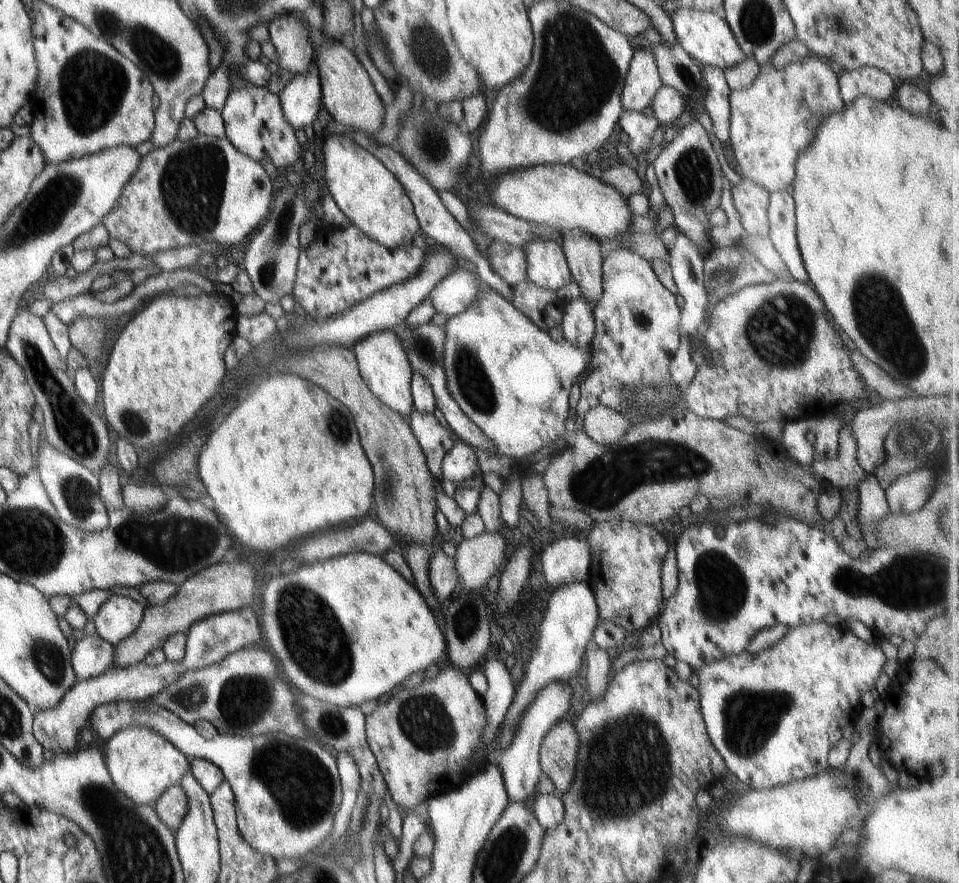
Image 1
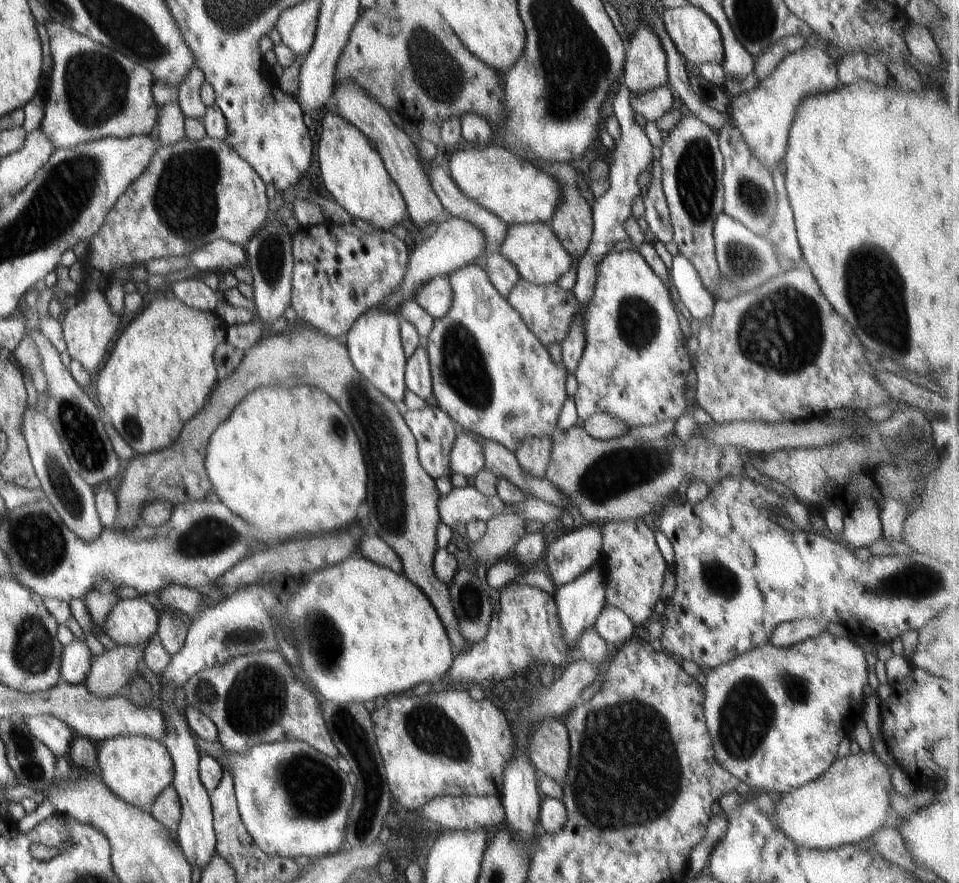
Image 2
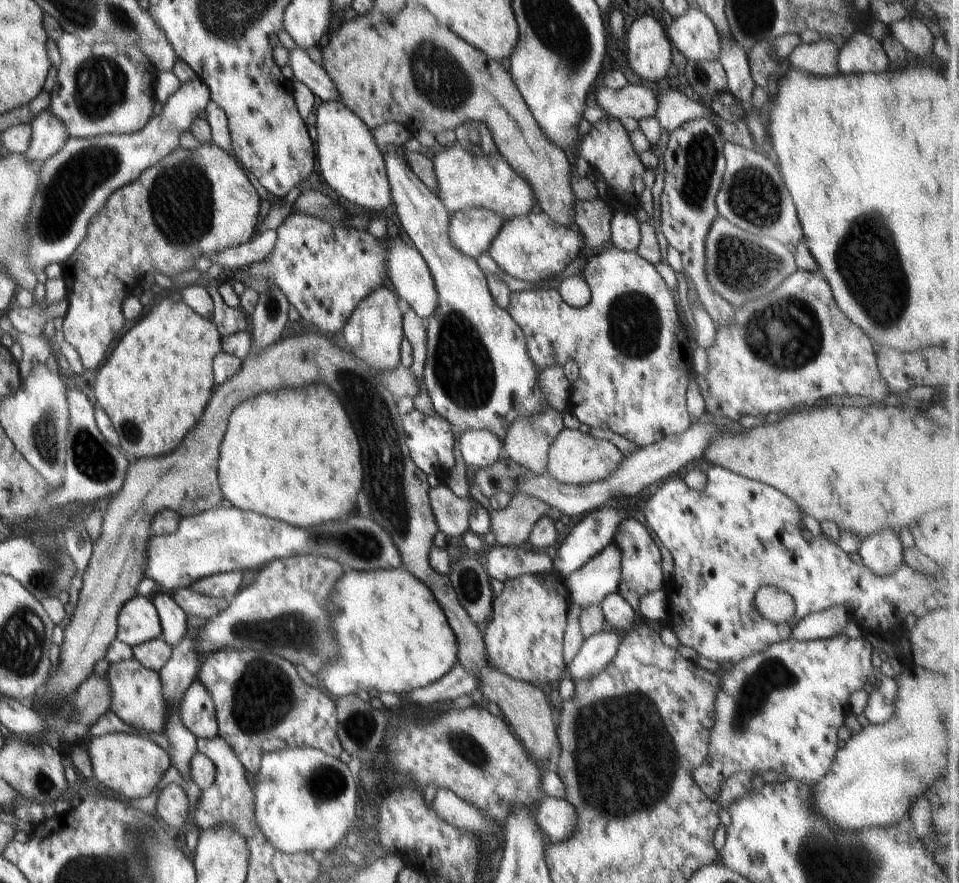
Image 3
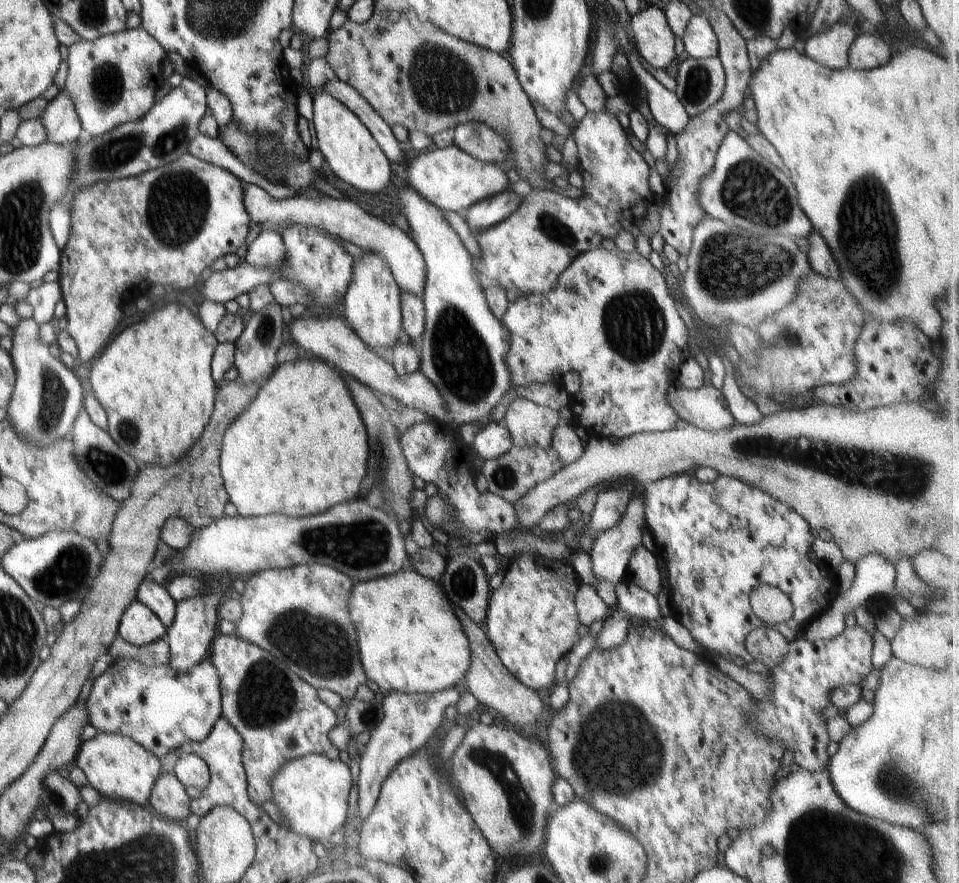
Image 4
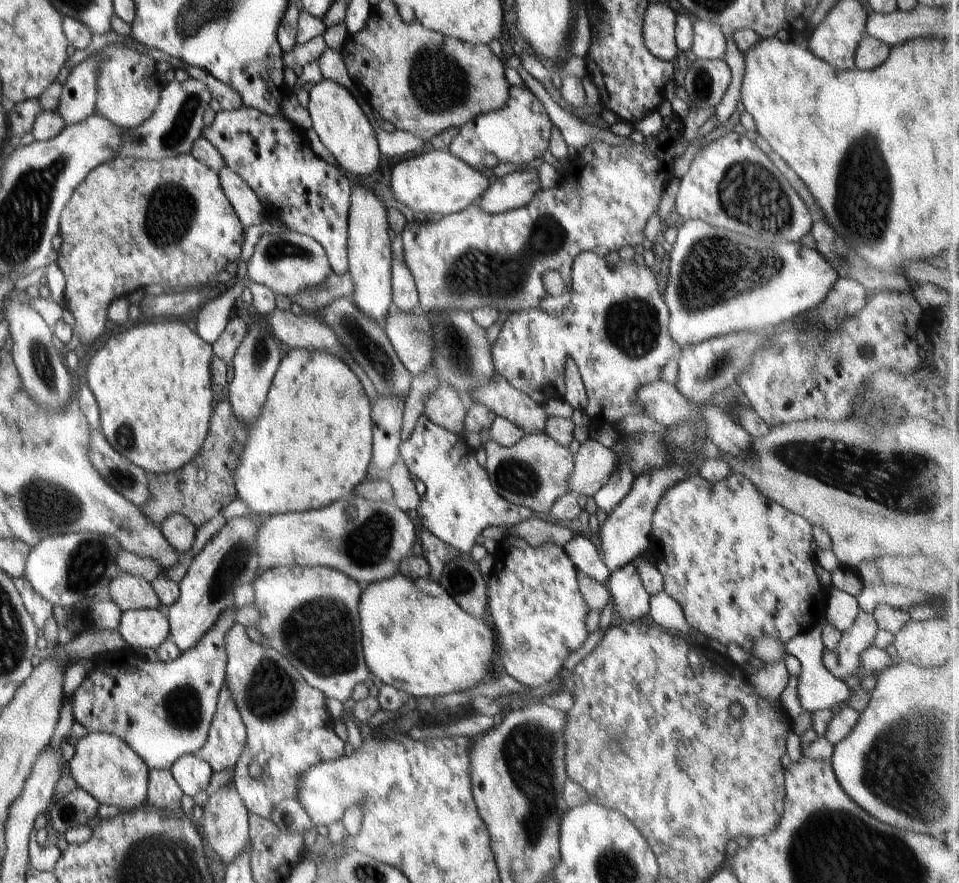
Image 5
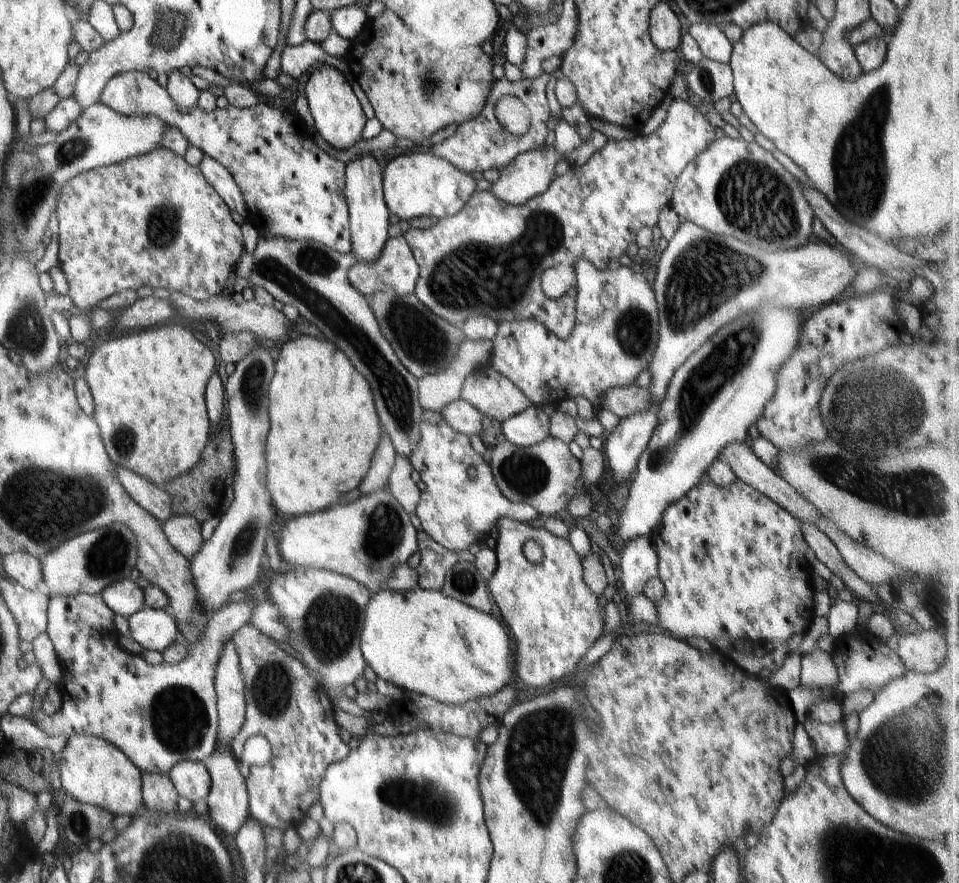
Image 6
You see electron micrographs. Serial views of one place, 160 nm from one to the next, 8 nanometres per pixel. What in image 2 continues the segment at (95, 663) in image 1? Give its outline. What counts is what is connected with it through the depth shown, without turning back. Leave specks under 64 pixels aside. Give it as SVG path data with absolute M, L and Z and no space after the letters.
M74 639L62 652L62 680L72 685L84 685L94 657L92 650L82 640Z

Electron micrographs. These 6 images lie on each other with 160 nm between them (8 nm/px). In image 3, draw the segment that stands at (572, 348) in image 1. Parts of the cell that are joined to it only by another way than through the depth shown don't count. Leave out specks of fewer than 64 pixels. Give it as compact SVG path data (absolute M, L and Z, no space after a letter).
M388 144L383 150L383 160L396 207L396 214L406 234L415 245L418 253L424 258L430 274L434 278L434 286L438 292L438 308L428 317L427 358L424 364L424 389L433 401L434 410L448 423L458 427L459 431L488 430L500 442L504 442L506 434L516 420L538 416L550 404L542 396L538 388L538 374L534 360L528 356L526 336L522 328L512 320L508 310L498 306L490 294L487 280L476 260L464 256L448 236L450 214L440 202L440 198L430 191L414 170L408 166L404 158L403 146Z

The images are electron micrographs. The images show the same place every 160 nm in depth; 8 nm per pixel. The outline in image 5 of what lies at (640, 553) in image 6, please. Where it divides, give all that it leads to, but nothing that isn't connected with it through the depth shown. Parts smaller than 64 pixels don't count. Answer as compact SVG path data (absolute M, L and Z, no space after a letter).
M634 561L612 572L609 581L608 592L614 604L615 622L632 623L649 614L651 597L640 582Z

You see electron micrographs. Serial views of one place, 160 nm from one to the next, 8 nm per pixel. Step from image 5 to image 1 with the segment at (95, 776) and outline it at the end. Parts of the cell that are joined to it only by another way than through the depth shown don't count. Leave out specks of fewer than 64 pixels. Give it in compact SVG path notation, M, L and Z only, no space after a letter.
M130 727L114 733L103 744L106 768L113 783L138 806L154 804L168 788L178 785L189 769L189 759L160 733L144 727Z

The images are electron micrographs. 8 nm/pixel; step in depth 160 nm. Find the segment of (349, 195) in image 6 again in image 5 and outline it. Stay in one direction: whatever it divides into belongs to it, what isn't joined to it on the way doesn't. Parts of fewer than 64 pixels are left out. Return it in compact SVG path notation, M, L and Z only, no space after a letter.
M352 186L350 212L348 214L348 274L354 282L354 294L350 300L366 314L370 320L382 326L389 308L392 306L392 251L388 234L387 208L382 198L372 190L362 186Z

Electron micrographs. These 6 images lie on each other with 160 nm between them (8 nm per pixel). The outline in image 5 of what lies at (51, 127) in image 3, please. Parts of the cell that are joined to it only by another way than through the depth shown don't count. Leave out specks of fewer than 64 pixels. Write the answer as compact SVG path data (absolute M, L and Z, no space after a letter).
M92 55L71 70L62 86L62 95L56 110L62 116L65 125L78 124L94 113L96 80L98 60L94 60Z

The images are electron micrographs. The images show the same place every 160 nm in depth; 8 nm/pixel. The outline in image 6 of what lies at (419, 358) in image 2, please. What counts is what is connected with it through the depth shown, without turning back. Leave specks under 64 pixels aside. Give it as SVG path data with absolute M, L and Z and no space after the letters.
M402 236L388 237L386 240L383 251L378 255L376 260L370 261L356 261L356 264L353 264L347 273L347 277L351 282L351 285L361 292L365 297L369 298L374 293L385 292L390 296L408 296L415 291L415 284L417 283L419 277L419 264L416 262L406 239Z

